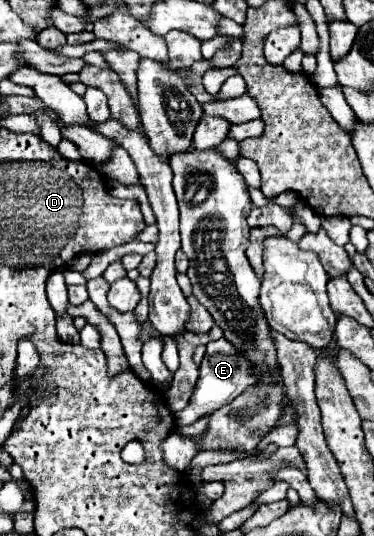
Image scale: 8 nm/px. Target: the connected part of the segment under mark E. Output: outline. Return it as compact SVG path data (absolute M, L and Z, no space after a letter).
M219 338L215 342L209 342L207 344L205 358L199 364L199 380L197 380L195 392L191 396L191 402L189 402L189 406L185 410L181 410L181 412L175 414L177 426L193 424L195 420L203 418L205 414L211 414L217 408L229 404L245 388L253 386L255 380L259 380L259 376L255 376L255 372L251 372L251 364L247 364L247 358L245 356L239 356L239 350L233 348L225 338Z

